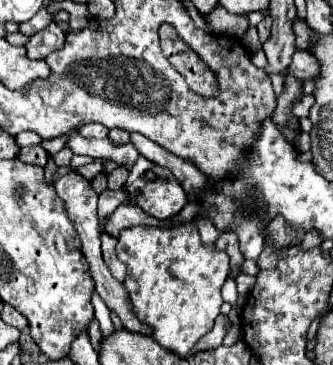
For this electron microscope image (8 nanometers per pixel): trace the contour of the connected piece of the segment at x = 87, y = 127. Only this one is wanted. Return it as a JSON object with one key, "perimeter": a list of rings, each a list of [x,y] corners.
{"perimeter":[[[90,122],[90,124],[84,124],[80,128],[80,134],[84,138],[106,138],[108,136],[108,128],[102,126],[102,124],[98,124],[98,122]]]}

